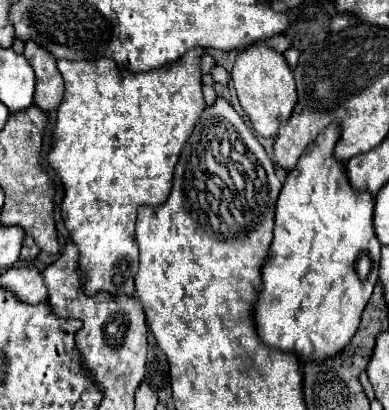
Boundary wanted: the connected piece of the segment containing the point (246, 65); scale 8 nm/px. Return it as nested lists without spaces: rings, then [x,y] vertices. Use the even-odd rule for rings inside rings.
[[[258,42],[248,46],[236,56],[234,68],[232,68],[232,80],[238,94],[238,100],[248,114],[252,128],[258,136],[276,136],[282,122],[286,122],[298,102],[296,96],[296,84],[292,70],[284,56],[276,52],[272,46]]]

